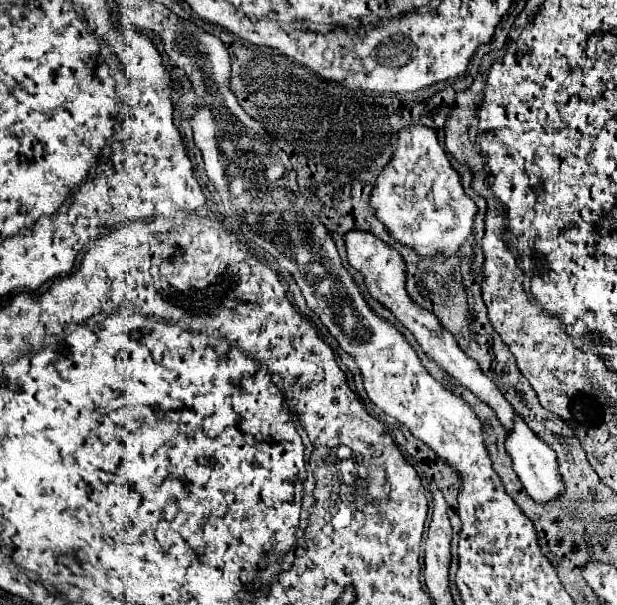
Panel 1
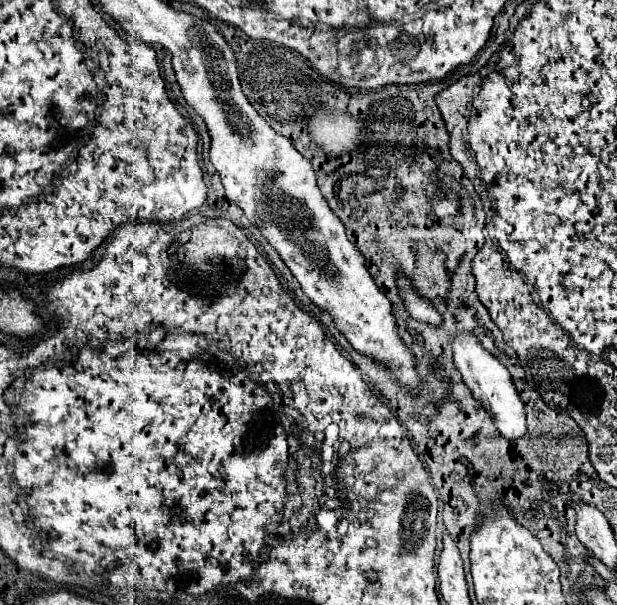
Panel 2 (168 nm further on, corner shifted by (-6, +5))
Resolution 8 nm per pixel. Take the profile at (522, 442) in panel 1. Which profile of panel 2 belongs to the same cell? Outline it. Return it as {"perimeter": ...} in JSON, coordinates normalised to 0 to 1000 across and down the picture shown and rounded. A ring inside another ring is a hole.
{"perimeter":[[[755,547],[742,550],[729,564],[729,574],[736,587],[736,603],[746,613],[749,630],[755,633],[768,660],[775,660],[788,673],[788,679],[797,686],[807,712],[827,729],[846,722],[853,716],[853,683],[823,610],[775,567],[775,557],[768,550],[755,550]]]}

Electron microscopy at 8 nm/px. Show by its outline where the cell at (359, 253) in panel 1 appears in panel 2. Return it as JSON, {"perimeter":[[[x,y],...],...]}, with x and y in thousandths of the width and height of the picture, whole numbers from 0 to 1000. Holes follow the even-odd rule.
{"perimeter":[[[645,458],[645,478],[648,478],[648,491],[652,491],[655,501],[658,501],[661,517],[665,517],[671,527],[677,527],[677,531],[684,531],[684,534],[697,534],[697,537],[703,537],[703,540],[716,534],[713,517],[710,517],[687,491],[677,488],[677,481],[668,474],[668,468],[665,468],[661,458]]]}

